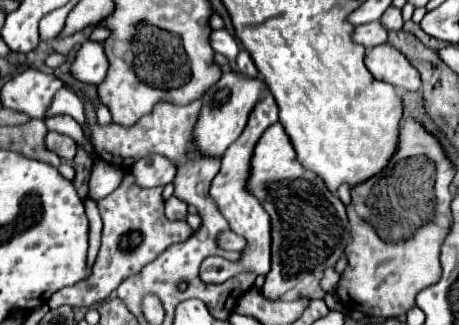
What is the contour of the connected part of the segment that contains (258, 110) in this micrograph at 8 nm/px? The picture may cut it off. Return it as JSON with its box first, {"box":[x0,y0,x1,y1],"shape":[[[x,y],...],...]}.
{"box":[201,95,277,283],"shape":[[[265,95],[249,113],[249,121],[241,133],[241,137],[225,151],[225,155],[221,157],[221,169],[215,175],[215,179],[211,181],[211,189],[209,195],[213,197],[213,201],[217,203],[221,215],[227,219],[231,231],[235,231],[237,235],[245,237],[247,245],[241,251],[241,259],[239,261],[221,261],[221,263],[203,263],[201,265],[201,279],[209,281],[209,283],[223,283],[231,277],[237,277],[239,273],[255,273],[255,275],[267,275],[269,273],[269,263],[271,263],[271,225],[269,225],[269,215],[263,211],[261,203],[249,195],[249,191],[245,189],[245,181],[247,181],[247,171],[249,171],[249,157],[253,155],[253,147],[257,143],[257,139],[263,135],[263,131],[277,123],[277,103],[271,95]]]}

